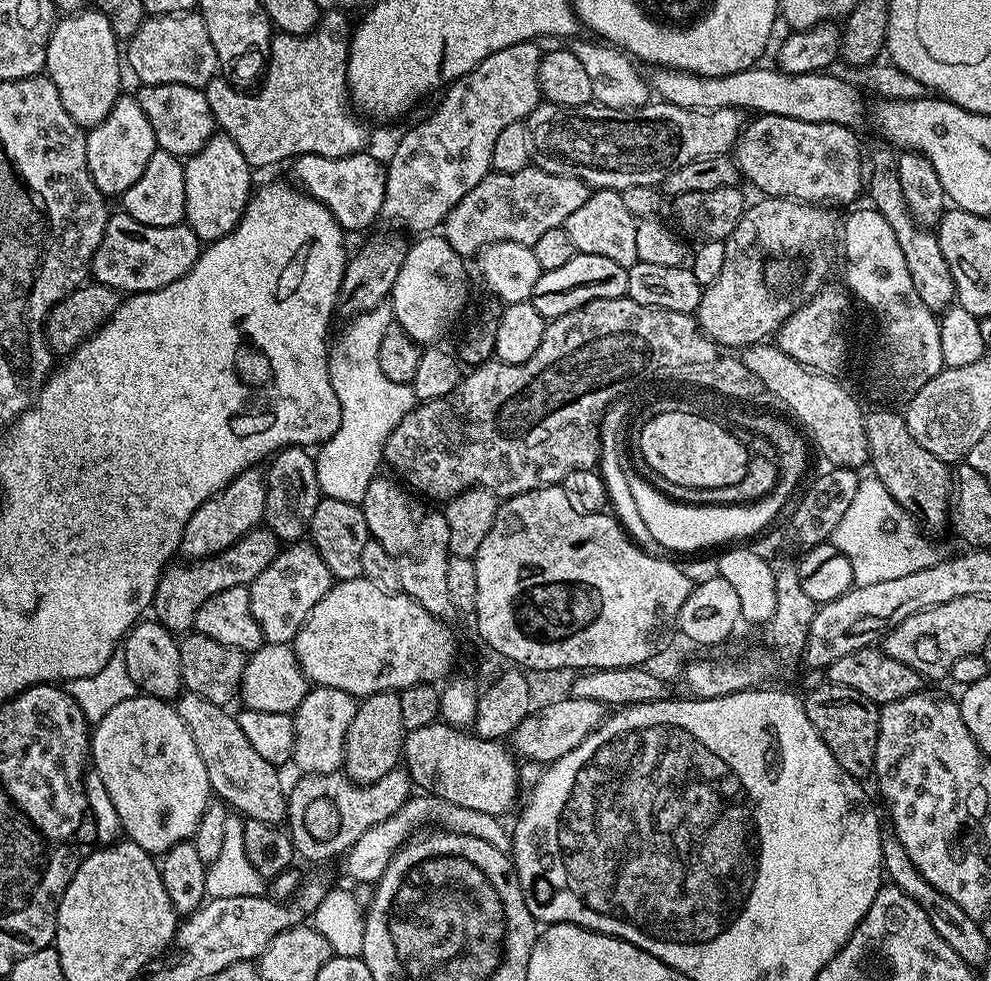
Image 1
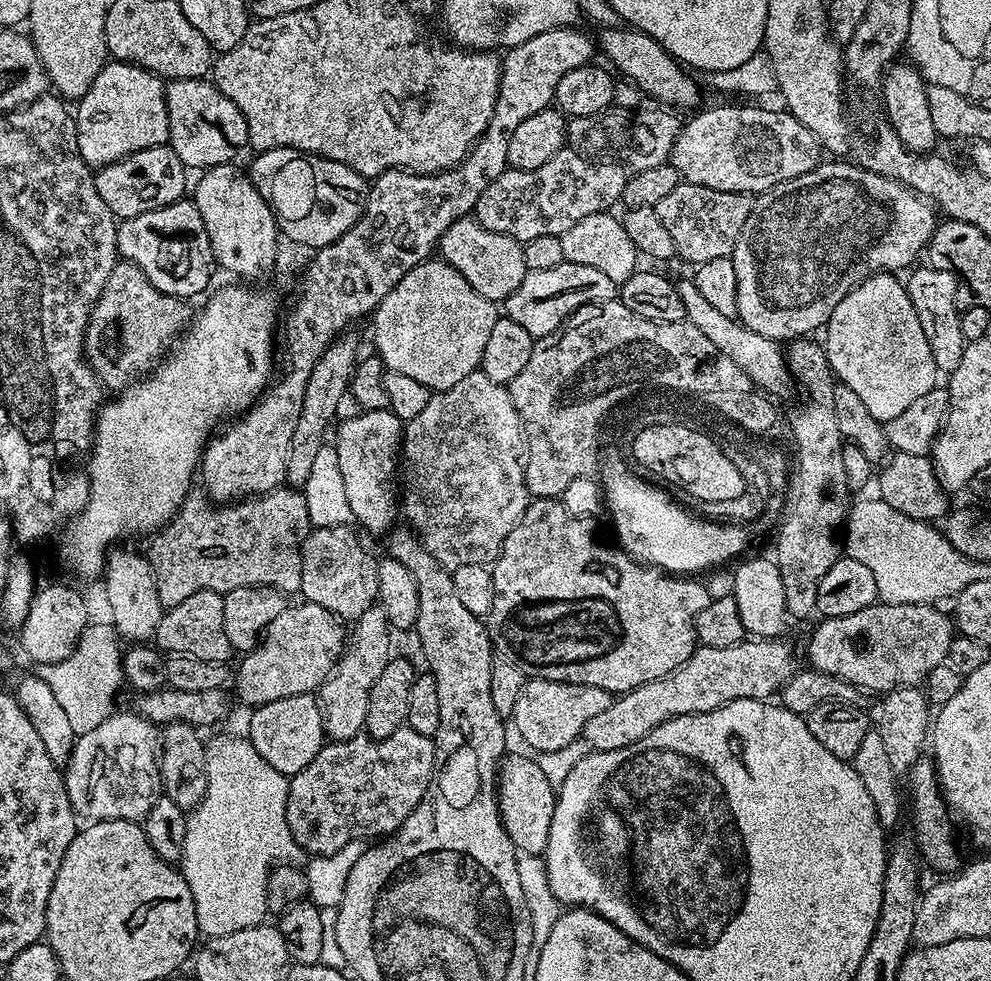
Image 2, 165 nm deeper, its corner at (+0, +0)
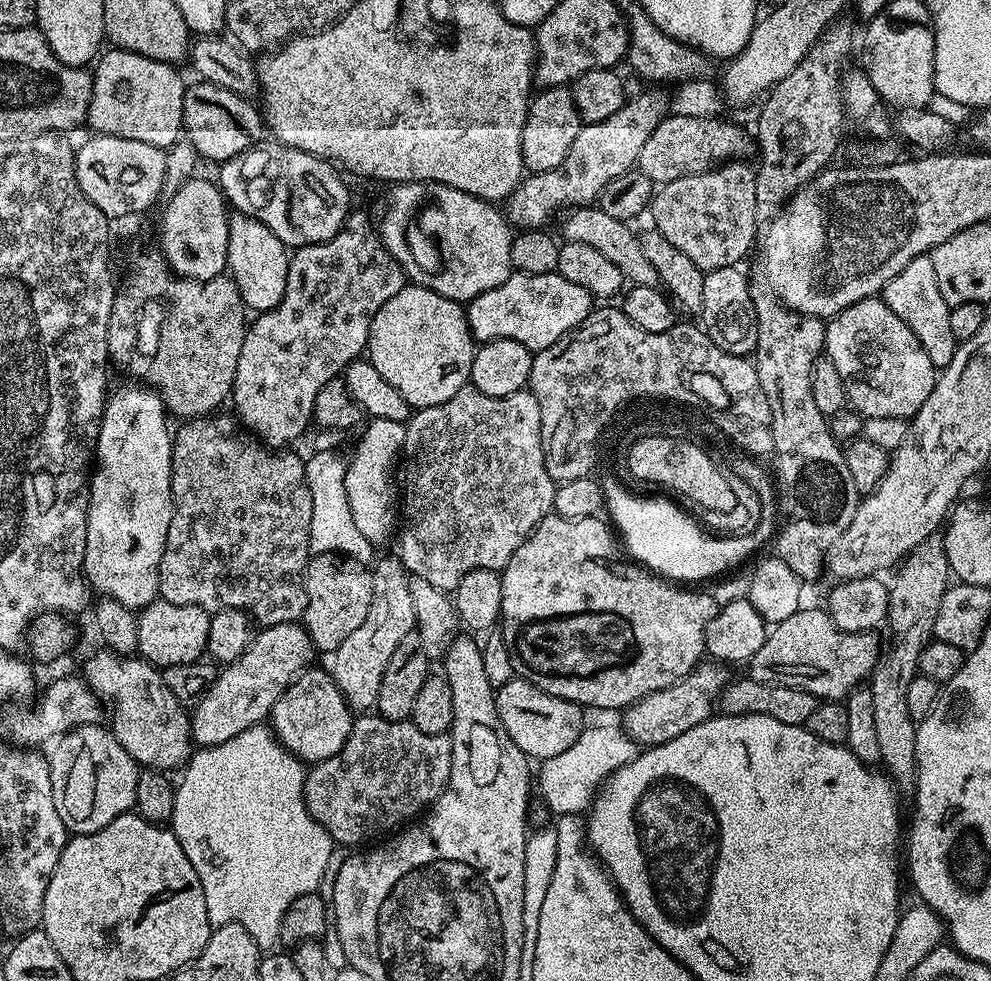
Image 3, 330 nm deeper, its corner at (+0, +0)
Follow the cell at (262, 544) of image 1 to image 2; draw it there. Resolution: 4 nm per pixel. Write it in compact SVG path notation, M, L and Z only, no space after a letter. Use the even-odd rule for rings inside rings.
M281 486L267 494L221 505L209 500L207 495L196 495L197 494L189 494L182 502L182 506L178 509L175 516L149 539L153 540L148 544L146 559L149 566L152 567L152 577L156 583L158 602L163 608L167 610L178 606L178 602L186 602L186 598L190 598L190 594L198 594L198 590L214 590L215 592L223 594L235 588L241 588L242 586L258 586L262 584L265 588L279 588L280 591L285 594L291 594L291 592L293 592L293 594L299 593L300 583L302 582L302 546L304 545L304 540L308 537L308 533L313 529L312 523L310 522L310 514L306 511L306 498L304 497L303 491L291 486Z

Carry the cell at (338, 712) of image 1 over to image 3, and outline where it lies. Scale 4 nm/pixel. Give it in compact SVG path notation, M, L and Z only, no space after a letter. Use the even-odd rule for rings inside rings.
M395 555L385 560L377 559L372 574L372 601L366 614L366 622L342 642L335 652L331 653L330 671L338 690L344 695L349 708L364 714L375 709L378 698L378 686L382 686L382 674L386 674L386 666L398 650L398 642L406 638L406 634L414 631L416 615L414 614L414 598L410 598L408 581L410 573Z

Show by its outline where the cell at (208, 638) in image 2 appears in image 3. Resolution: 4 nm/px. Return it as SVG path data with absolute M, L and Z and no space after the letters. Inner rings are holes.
M157 598L139 609L136 617L136 652L161 670L179 664L194 664L205 655L209 634L209 613L198 606L174 606L174 602Z

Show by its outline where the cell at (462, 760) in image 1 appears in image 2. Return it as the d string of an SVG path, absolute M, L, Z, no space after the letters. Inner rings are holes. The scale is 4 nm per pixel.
M509 753L501 761L497 771L497 800L504 829L510 836L510 840L514 842L517 851L523 855L543 855L549 842L550 822L553 821L556 805L556 788L550 784L533 757Z

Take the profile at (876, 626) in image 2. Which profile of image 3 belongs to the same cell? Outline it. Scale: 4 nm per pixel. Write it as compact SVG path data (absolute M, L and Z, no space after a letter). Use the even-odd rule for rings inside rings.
M823 607L807 608L791 614L780 624L775 625L769 631L766 642L755 645L752 656L752 665L749 666L747 675L758 682L767 684L781 684L798 690L806 690L814 694L824 702L840 702L847 697L848 693L861 687L871 677L876 668L876 661L882 655L882 643L876 632L843 632L828 617Z

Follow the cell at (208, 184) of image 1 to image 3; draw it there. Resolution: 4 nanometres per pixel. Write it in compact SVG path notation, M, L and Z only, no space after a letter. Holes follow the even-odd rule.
M233 215L228 222L228 267L232 281L238 286L245 309L259 314L269 312L282 302L286 294L289 249L262 222L249 216Z

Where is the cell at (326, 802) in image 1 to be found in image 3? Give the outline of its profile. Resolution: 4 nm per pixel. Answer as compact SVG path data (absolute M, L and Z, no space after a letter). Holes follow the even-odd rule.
M379 714L357 715L342 750L307 769L304 778L306 810L329 832L337 845L356 844L379 832L391 833L405 822L419 817L438 799L450 778L451 757L451 735L422 734L408 720L387 720Z

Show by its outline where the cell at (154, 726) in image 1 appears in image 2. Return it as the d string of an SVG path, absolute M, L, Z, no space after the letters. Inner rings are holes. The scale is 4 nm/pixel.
M117 710L112 713L102 726L95 730L86 730L86 734L77 736L76 744L63 769L66 794L70 798L70 806L77 817L89 816L89 821L97 820L135 820L143 822L146 814L150 814L150 806L161 795L160 766L158 763L158 728L151 720L145 720L131 711Z

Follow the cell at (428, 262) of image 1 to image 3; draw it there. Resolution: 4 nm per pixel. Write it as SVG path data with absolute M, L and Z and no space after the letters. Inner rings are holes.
M409 283L398 290L398 294L394 294L394 298L390 298L390 302L386 302L372 319L366 349L367 359L371 360L374 370L378 370L378 374L382 374L386 382L390 382L390 386L394 386L394 390L398 390L398 394L406 398L409 409L438 406L454 398L454 394L458 394L458 390L469 383L473 355L474 341L472 332L468 329L465 305L434 290L423 288L421 284Z

